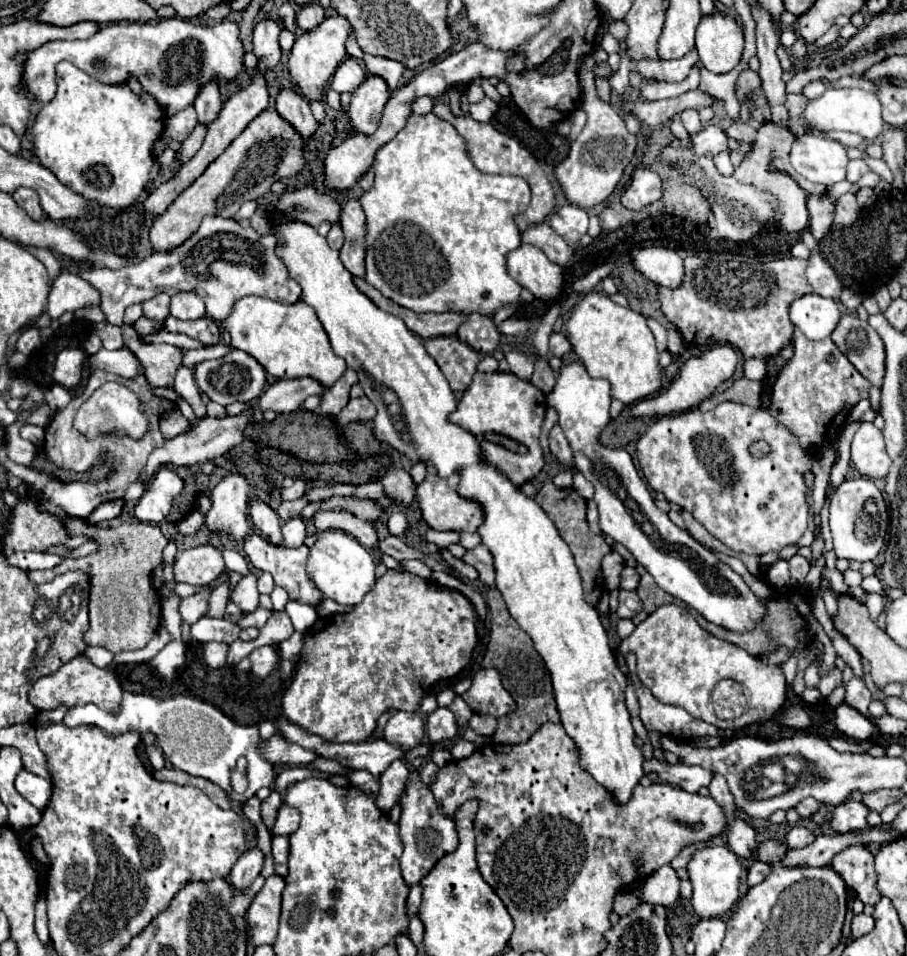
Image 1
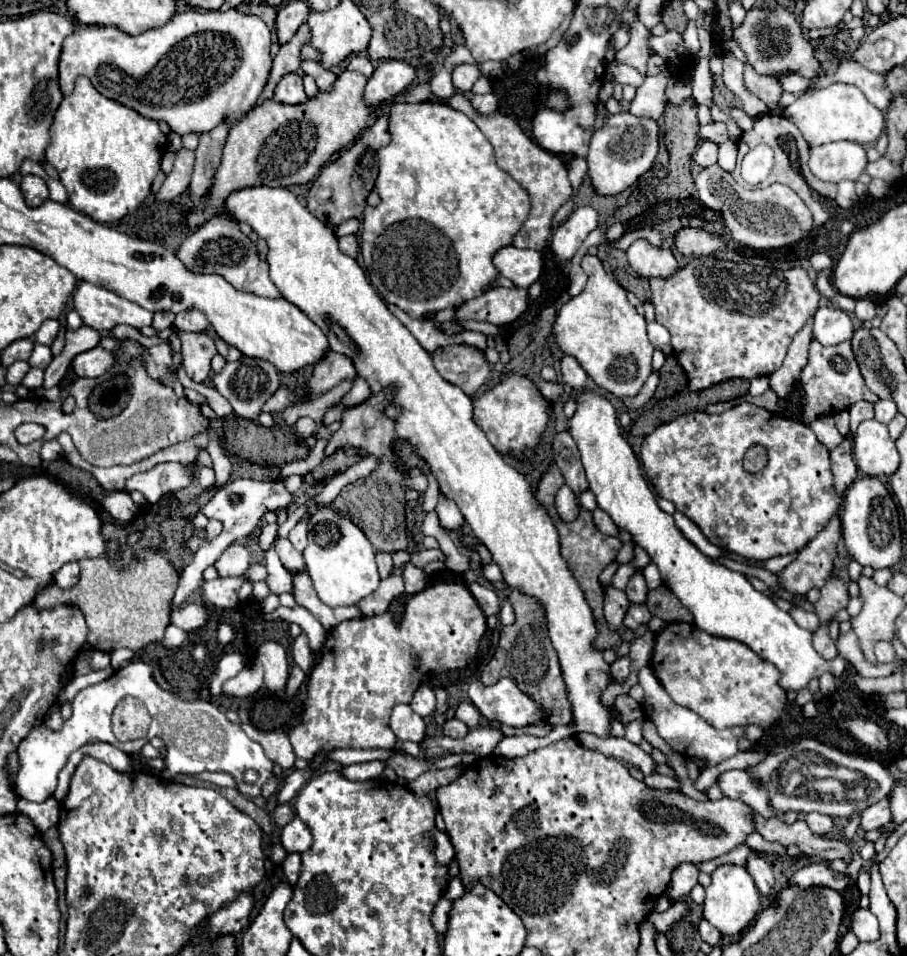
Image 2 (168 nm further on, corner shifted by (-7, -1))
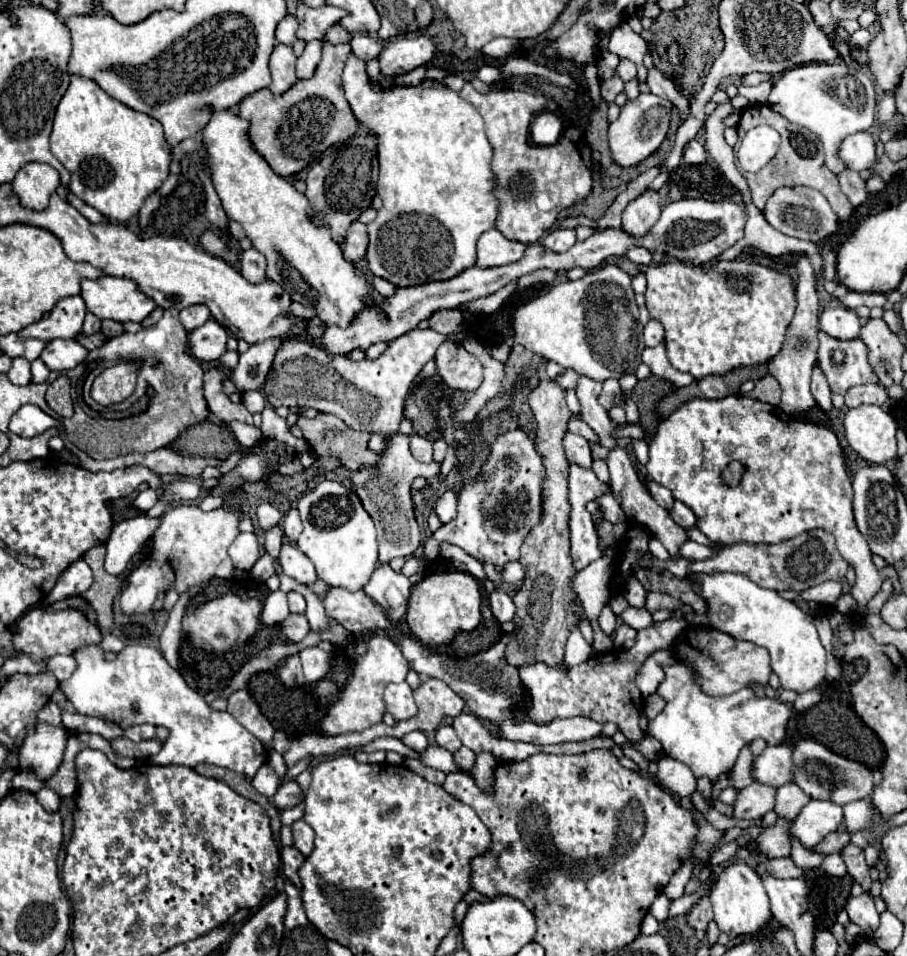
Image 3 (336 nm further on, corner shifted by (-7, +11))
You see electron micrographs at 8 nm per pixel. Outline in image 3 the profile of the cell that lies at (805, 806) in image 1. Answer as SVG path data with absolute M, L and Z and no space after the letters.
M811 800L793 820L791 836L799 838L805 848L813 848L829 832L835 832L843 820L843 808L835 802Z

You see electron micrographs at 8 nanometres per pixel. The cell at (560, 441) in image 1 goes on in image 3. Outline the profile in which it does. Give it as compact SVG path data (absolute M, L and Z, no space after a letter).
M567 432L563 436L563 450L565 450L565 456L567 456L569 462L575 462L577 466L583 466L585 470L591 468L591 464L593 464L591 448L589 448L589 442L583 436Z

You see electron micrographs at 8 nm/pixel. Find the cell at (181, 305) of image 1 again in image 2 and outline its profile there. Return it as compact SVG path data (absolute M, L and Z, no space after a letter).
M191 310L191 314L177 314L175 326L183 332L205 332L209 322L205 314L199 314L199 310Z

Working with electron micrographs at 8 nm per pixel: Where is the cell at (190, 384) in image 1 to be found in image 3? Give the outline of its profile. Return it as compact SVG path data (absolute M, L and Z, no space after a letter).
M209 318L203 326L189 332L189 350L191 356L199 362L217 360L227 348L227 330L213 318Z

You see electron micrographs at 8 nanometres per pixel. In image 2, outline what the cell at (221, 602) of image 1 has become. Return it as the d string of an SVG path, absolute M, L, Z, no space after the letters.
M189 602L183 610L173 610L171 622L183 630L197 630L205 624L209 616L209 606L203 602Z

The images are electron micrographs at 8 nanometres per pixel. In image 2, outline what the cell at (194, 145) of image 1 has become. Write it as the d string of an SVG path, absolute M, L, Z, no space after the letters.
M185 148L179 150L175 158L175 166L167 174L167 180L163 182L159 192L155 194L155 200L173 200L175 196L183 194L191 182L193 162L195 162L195 154L191 150L185 150Z

